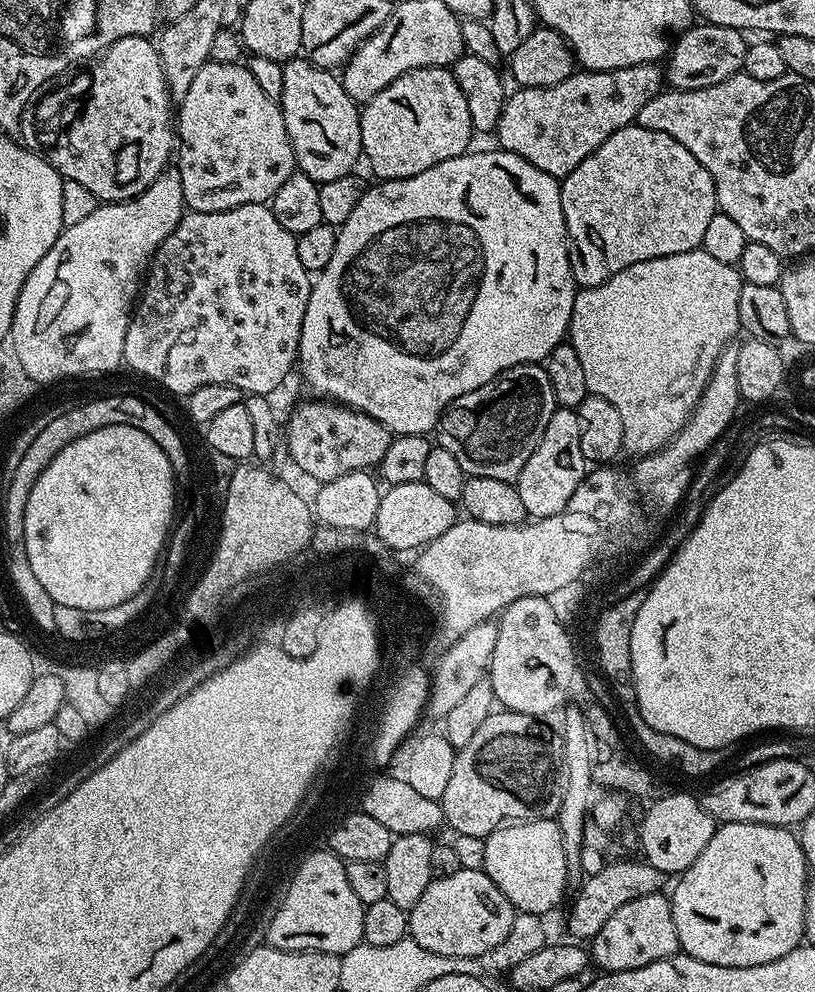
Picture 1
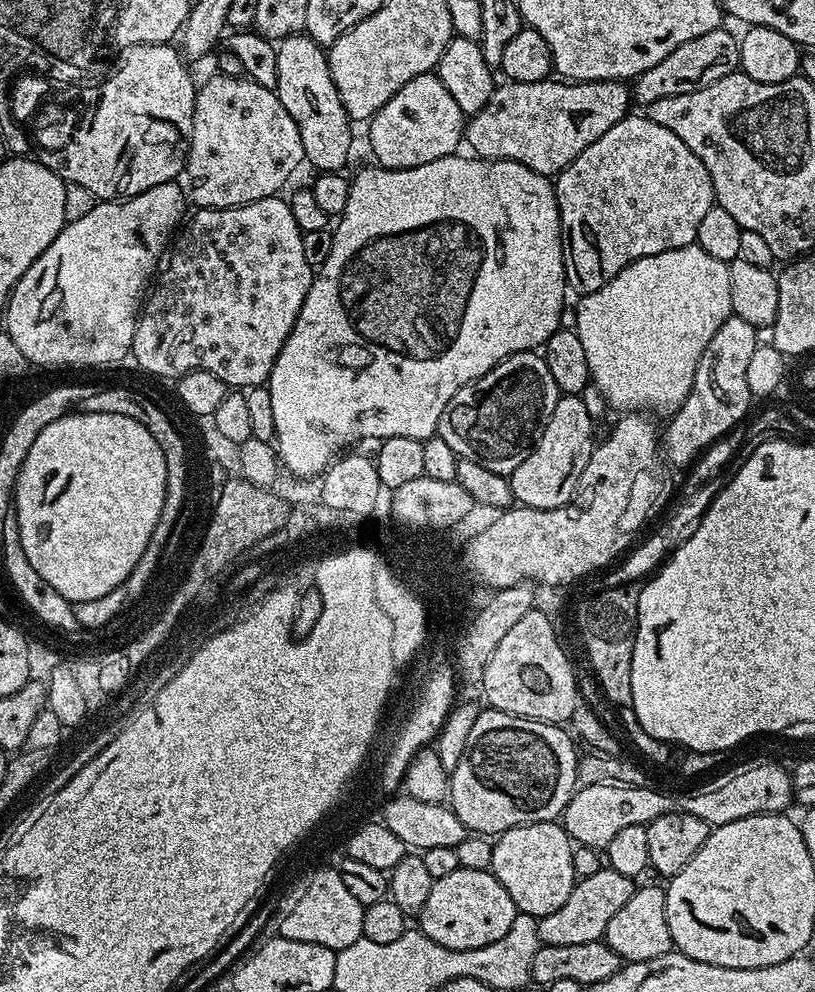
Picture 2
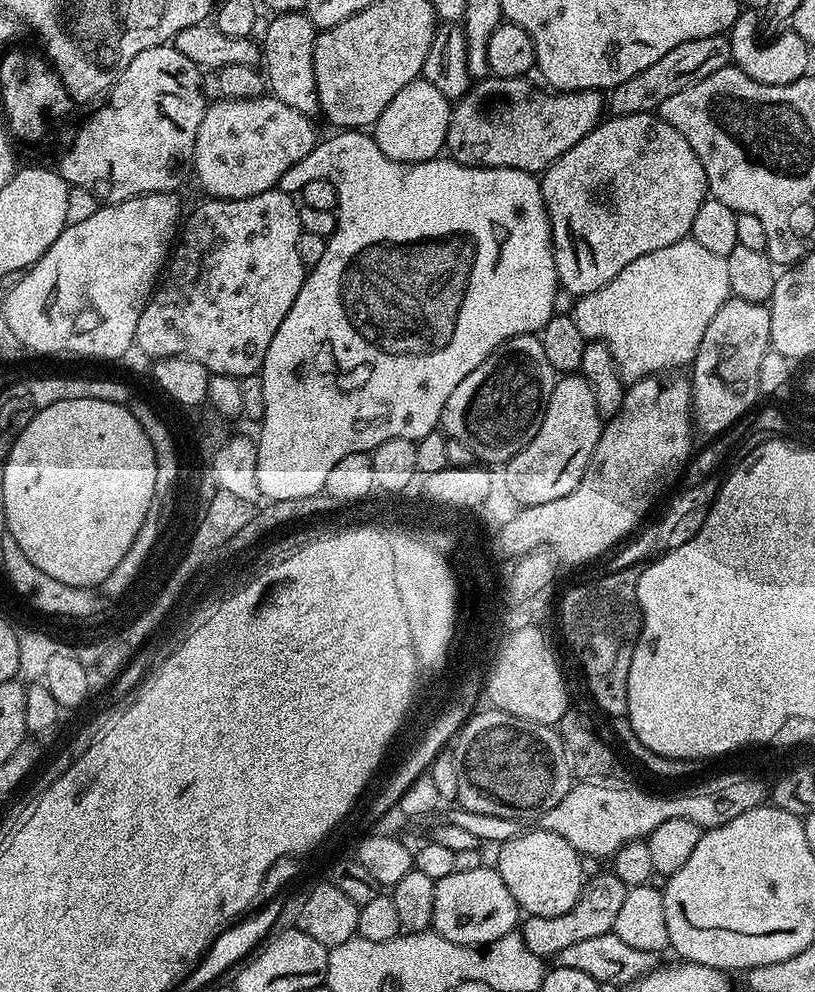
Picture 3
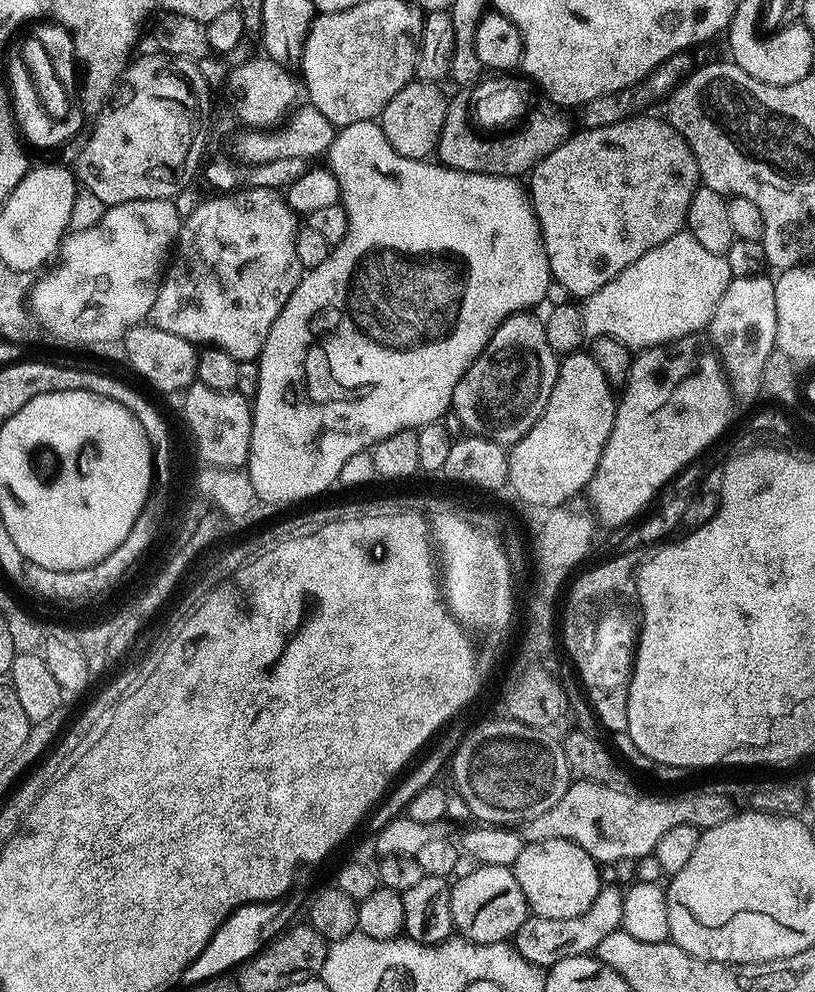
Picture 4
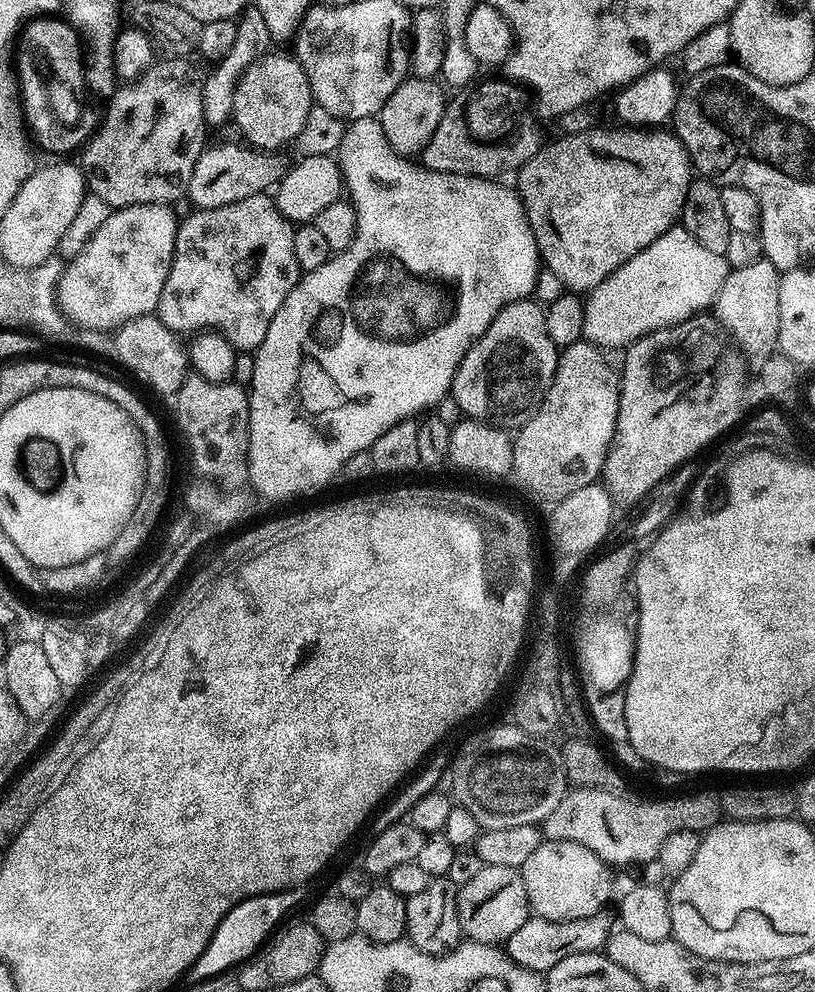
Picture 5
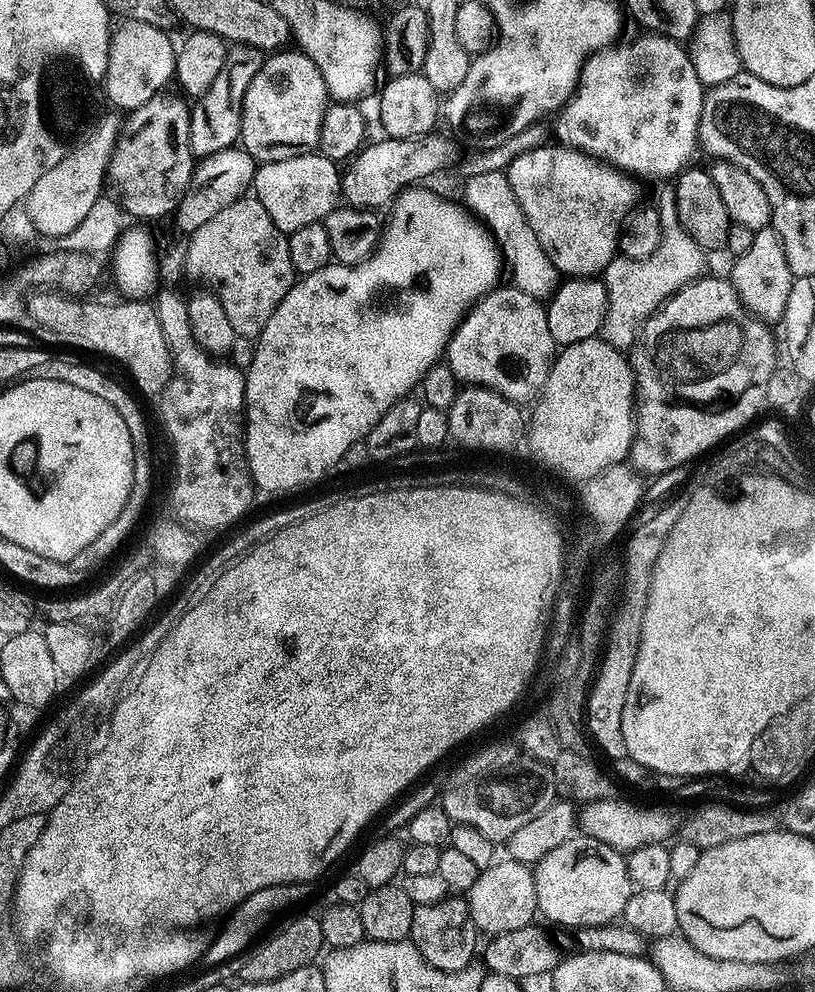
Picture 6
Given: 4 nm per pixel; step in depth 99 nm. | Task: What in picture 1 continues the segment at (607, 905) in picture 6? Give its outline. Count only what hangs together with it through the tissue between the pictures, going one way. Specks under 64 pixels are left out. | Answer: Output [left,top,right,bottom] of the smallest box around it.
[483,819,570,917]

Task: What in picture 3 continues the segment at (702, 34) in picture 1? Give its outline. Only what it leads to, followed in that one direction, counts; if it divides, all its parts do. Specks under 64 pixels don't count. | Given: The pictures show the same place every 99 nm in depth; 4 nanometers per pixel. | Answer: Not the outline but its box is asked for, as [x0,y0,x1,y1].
[606,35,732,116]

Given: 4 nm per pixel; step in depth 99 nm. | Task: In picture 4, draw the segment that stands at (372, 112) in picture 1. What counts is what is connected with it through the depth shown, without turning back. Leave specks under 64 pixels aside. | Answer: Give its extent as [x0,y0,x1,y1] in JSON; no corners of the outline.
[378,78,449,160]

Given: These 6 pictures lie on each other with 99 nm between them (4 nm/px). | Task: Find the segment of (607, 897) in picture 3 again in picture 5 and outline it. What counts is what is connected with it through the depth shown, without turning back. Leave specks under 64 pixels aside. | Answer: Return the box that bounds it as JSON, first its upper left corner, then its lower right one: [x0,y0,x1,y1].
[506,914,609,974]

